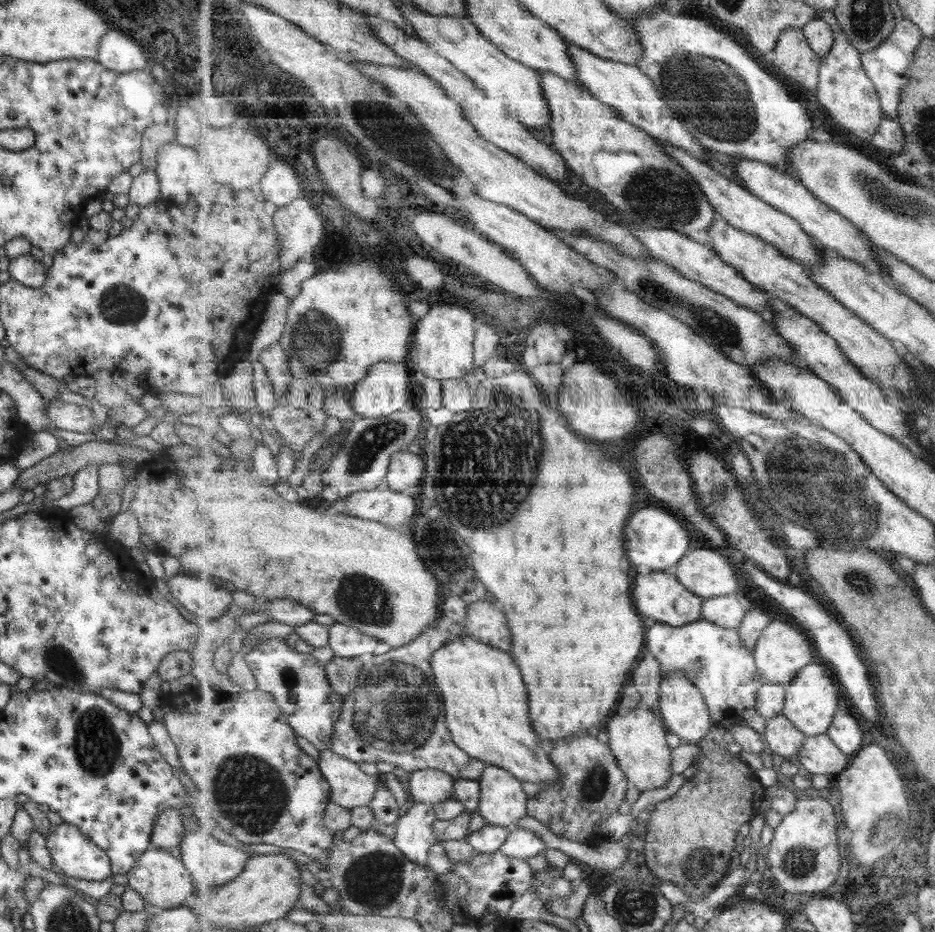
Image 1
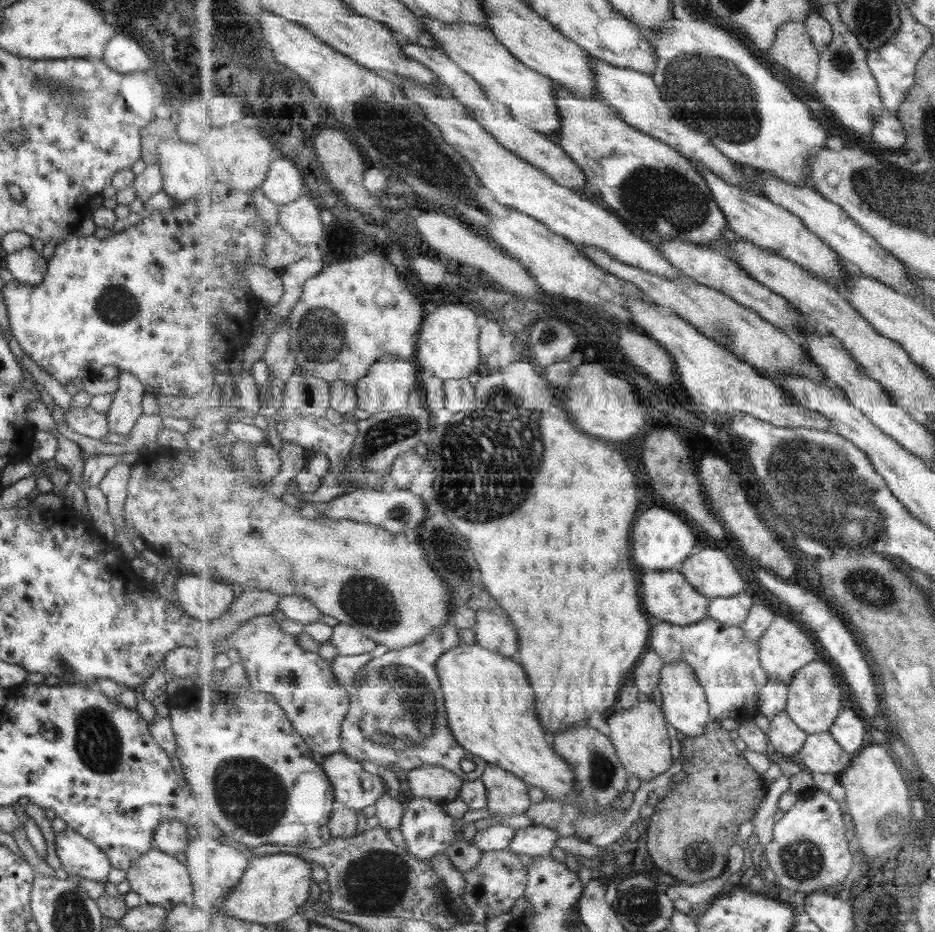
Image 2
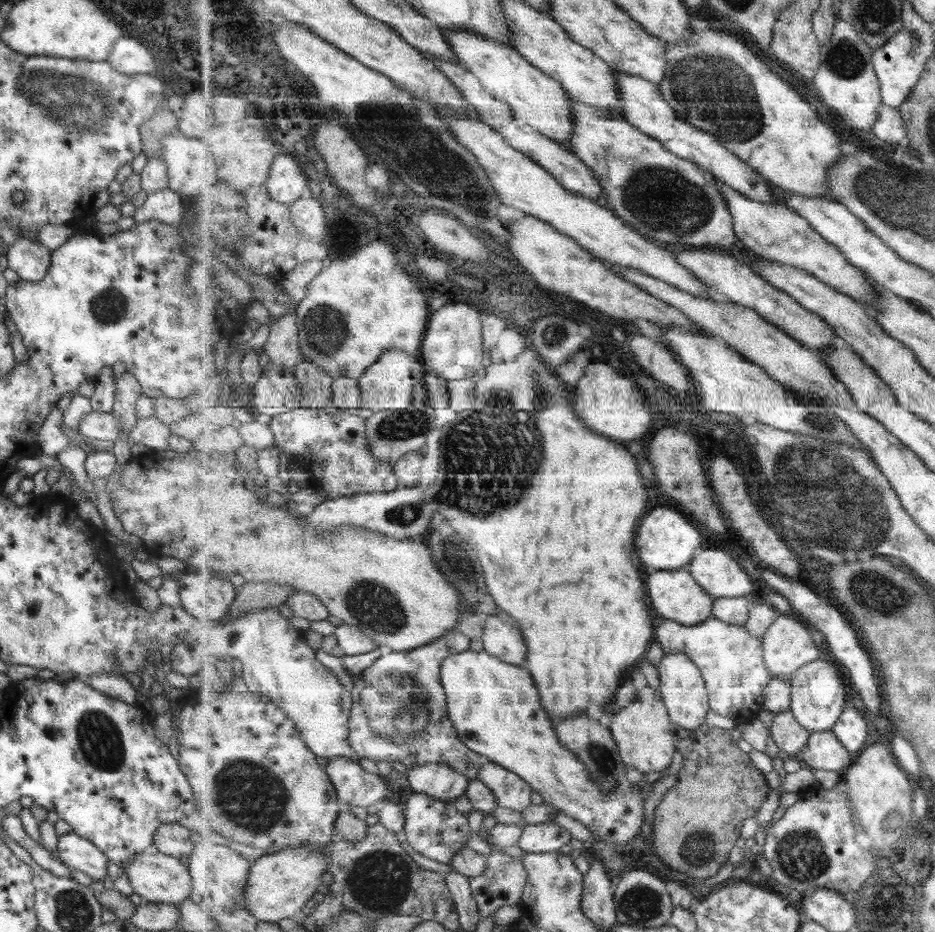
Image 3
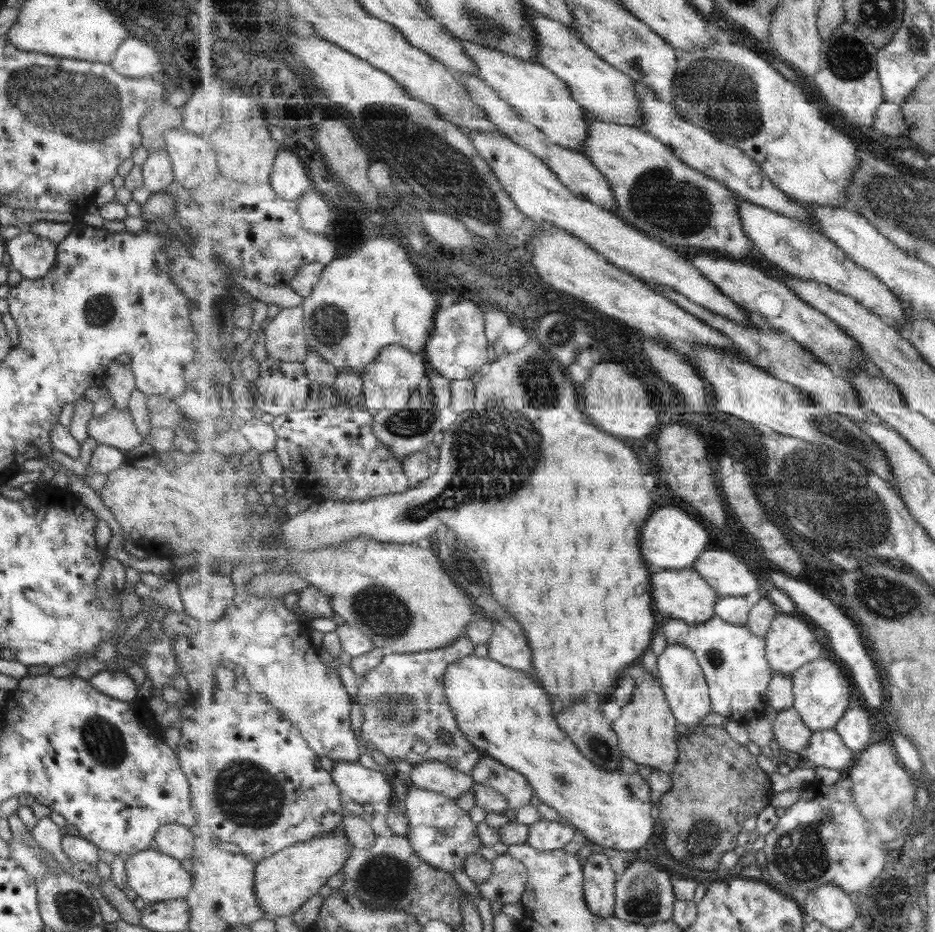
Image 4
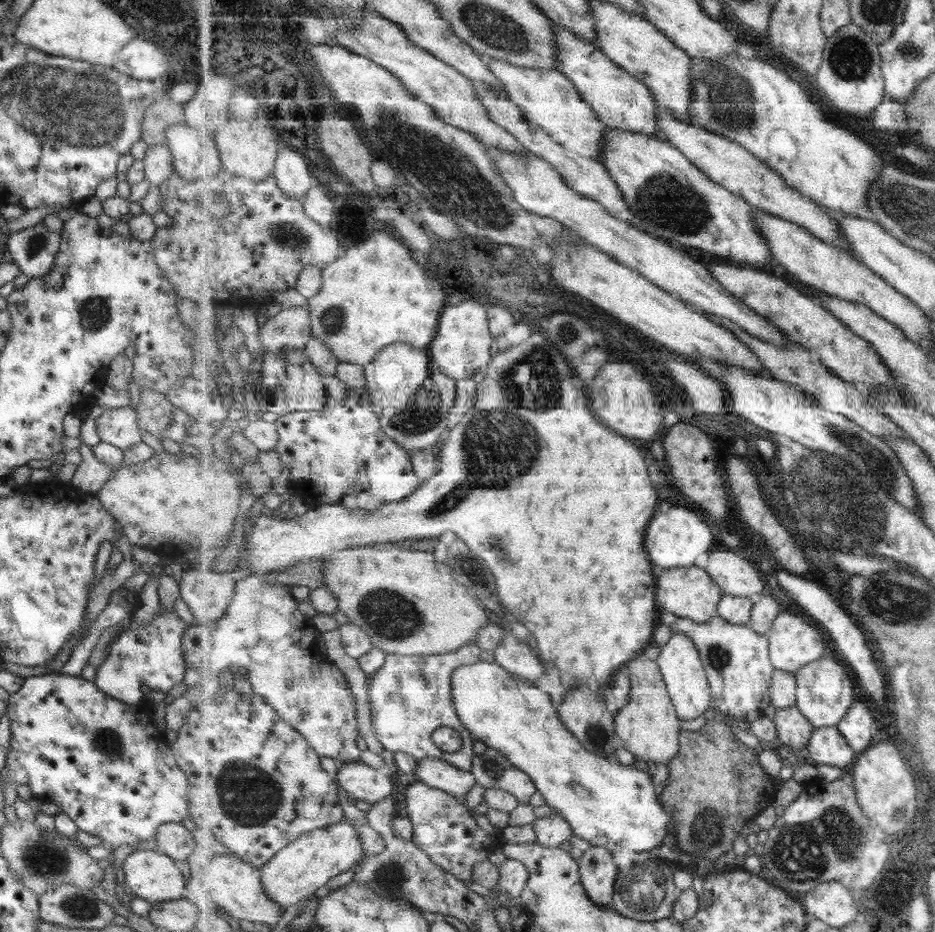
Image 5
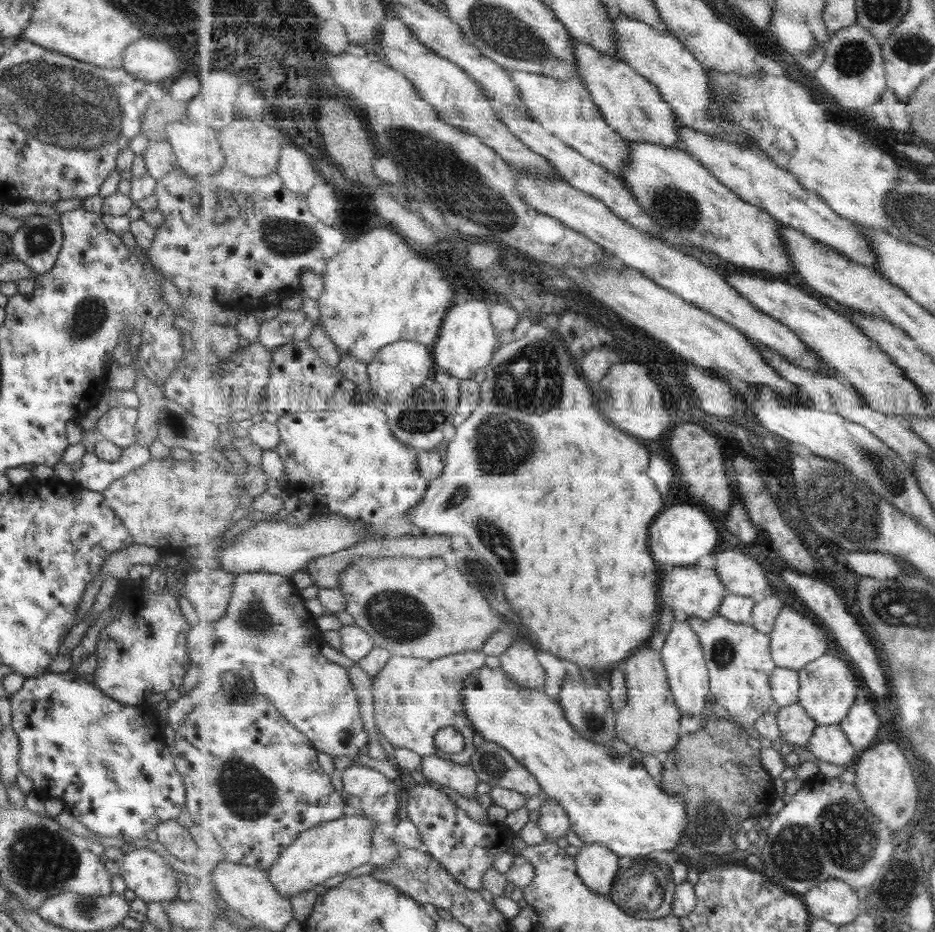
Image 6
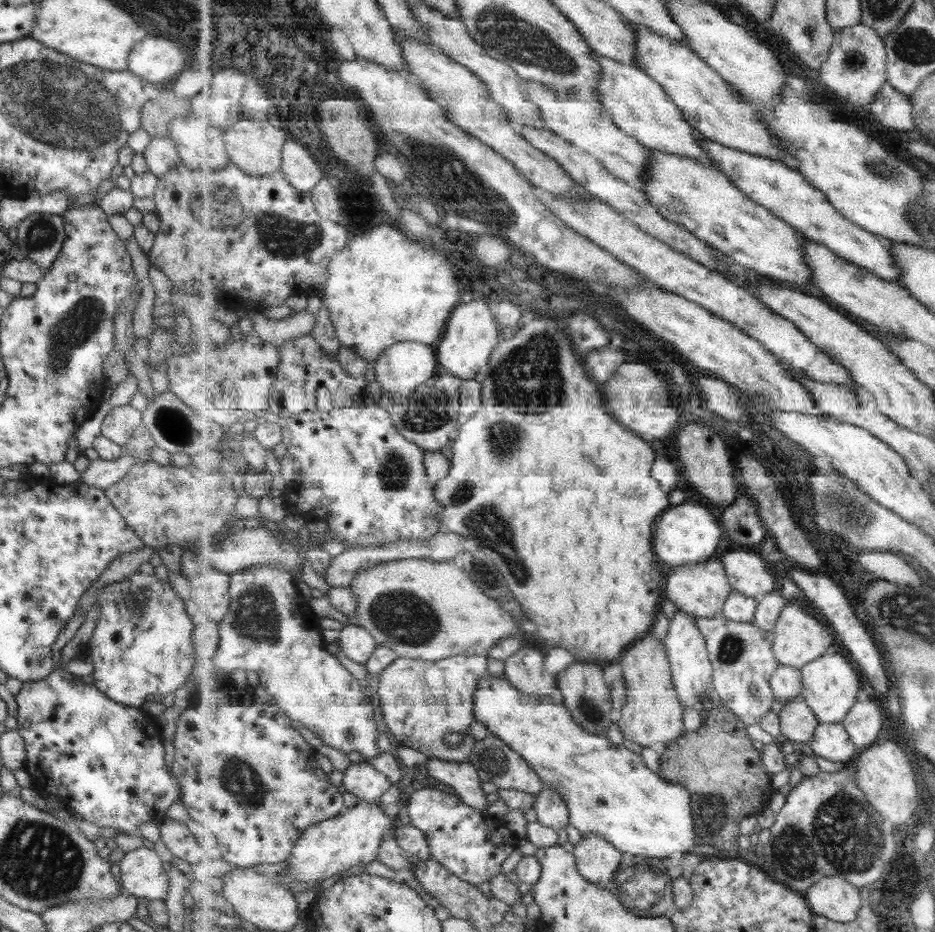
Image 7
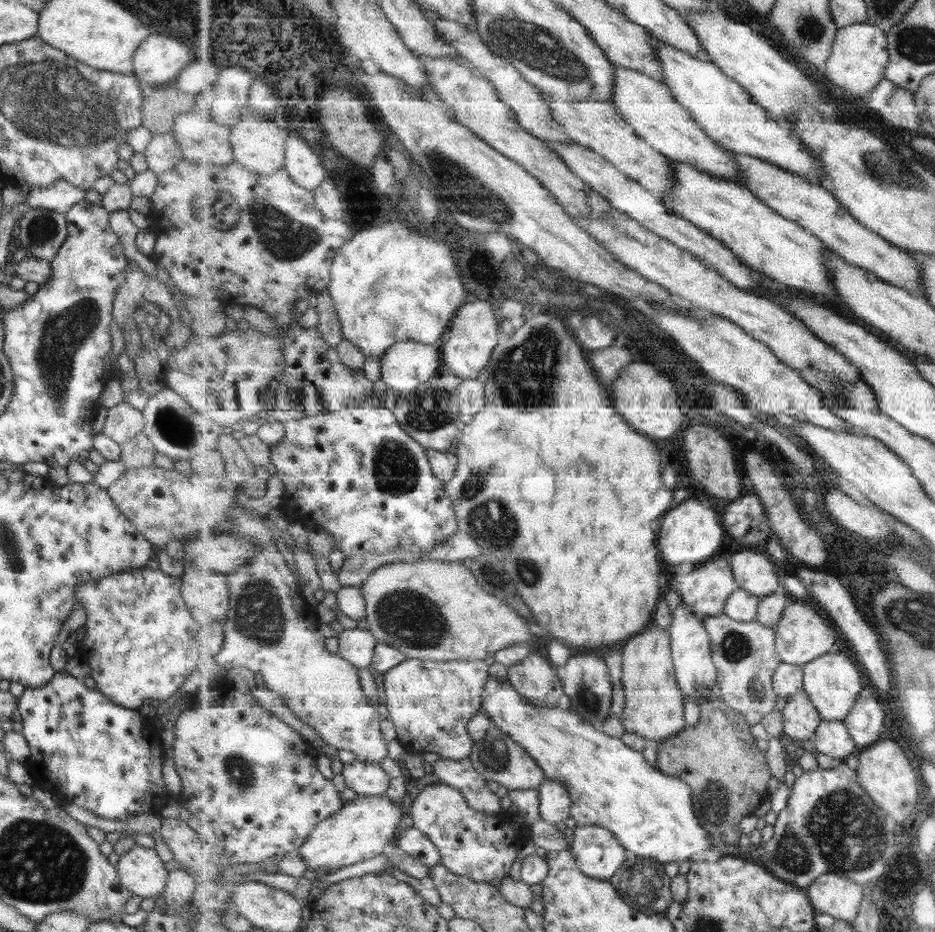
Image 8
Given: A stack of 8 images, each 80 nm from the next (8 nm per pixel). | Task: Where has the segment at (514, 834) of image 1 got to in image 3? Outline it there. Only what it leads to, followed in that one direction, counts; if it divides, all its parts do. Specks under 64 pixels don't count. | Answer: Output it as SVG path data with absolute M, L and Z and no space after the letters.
M543 822L537 825L527 824L523 829L518 846L522 850L530 850L537 854L555 852L563 848L574 836L556 822Z

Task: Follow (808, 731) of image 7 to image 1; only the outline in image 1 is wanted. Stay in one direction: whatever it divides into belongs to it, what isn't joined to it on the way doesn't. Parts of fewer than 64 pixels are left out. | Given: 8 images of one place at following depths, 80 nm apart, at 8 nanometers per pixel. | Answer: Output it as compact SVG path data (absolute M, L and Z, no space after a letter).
M782 713L767 720L764 737L775 755L795 760L808 736Z

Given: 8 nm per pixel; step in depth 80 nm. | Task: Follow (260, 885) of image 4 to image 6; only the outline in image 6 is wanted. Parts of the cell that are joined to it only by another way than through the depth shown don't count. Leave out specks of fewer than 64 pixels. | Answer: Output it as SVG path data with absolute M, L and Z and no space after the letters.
M365 807L363 813L347 813L339 820L323 822L314 829L306 830L293 845L283 850L279 860L269 868L271 882L285 898L292 899L301 892L314 890L314 886L325 884L337 874L377 861L372 847L377 825L378 822L368 817Z

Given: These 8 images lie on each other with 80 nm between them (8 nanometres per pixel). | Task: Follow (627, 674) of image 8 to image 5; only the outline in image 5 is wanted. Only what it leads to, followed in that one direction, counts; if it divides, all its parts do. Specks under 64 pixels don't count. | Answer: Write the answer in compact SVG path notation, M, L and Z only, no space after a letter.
M645 656L627 665L631 671L631 701L614 716L616 733L624 749L645 763L651 762L669 764L680 751L680 733L683 731L682 719L678 717L674 702L671 701L666 680L656 661Z

